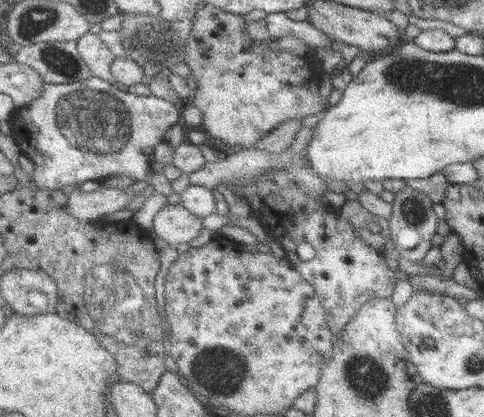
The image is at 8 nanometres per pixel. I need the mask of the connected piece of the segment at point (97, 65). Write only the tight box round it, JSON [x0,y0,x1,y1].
[78,33,123,88]

